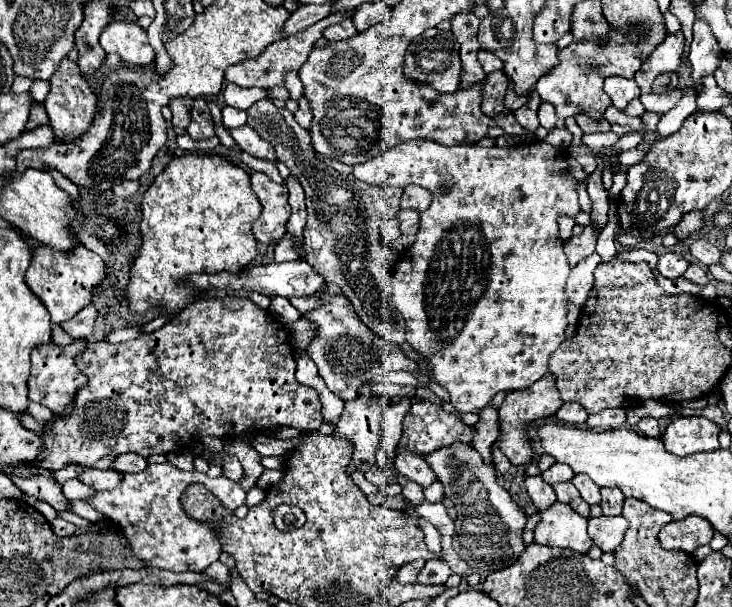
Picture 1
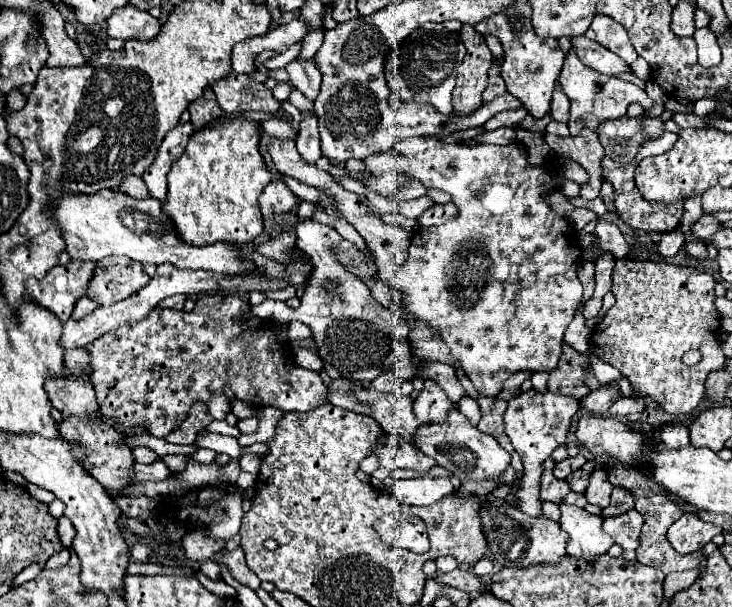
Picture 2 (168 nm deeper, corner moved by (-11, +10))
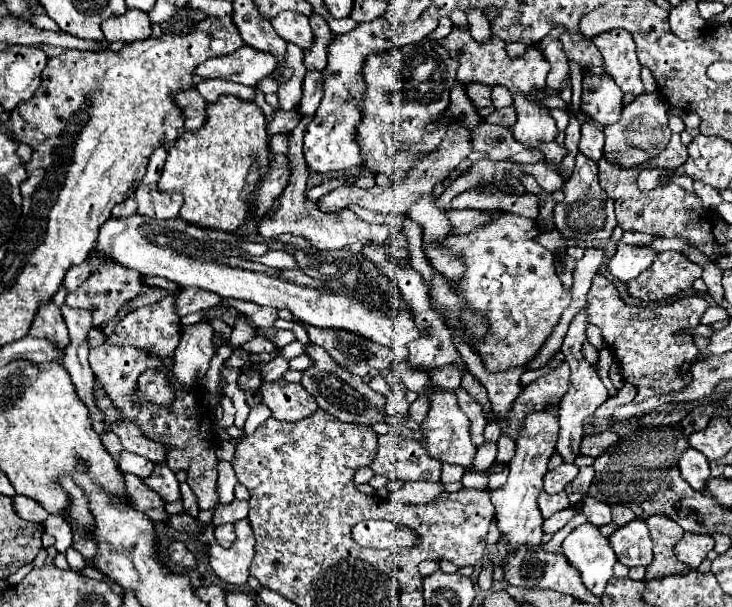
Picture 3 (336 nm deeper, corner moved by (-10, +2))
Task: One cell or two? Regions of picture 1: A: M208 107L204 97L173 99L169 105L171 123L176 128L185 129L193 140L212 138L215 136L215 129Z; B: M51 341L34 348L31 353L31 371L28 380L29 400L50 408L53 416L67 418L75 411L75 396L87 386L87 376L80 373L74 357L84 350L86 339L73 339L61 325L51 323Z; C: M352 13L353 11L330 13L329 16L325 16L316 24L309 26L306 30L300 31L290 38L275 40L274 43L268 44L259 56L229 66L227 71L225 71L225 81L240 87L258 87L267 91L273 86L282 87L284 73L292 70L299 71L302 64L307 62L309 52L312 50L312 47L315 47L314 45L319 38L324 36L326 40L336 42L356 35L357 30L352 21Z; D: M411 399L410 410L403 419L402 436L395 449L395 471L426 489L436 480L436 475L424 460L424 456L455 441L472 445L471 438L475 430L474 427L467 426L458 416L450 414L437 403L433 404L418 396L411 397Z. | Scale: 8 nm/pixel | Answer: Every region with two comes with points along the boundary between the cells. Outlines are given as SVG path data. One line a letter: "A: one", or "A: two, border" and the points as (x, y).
A: two, border (193, 99), (188, 108), (188, 122), (185, 128)
B: two, border (75, 339), (72, 343), (63, 347), (54, 341), (50, 341)
C: two, border (350, 17), (345, 16), (340, 21), (328, 25), (322, 31), (323, 35)
D: two, border (399, 445), (401, 444), (410, 450), (416, 451), (423, 457)

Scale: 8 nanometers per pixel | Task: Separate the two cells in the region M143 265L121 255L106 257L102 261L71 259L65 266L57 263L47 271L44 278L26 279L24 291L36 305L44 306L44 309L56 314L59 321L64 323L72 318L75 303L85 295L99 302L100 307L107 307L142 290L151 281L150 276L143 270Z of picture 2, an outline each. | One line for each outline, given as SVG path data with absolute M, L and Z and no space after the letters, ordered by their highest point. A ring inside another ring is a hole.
M121 255L103 258L97 263L86 296L99 302L100 307L132 296L151 281L143 265Z
M69 260L68 264L57 263L47 271L44 278L29 277L24 283L24 291L36 305L44 306L50 313L56 314L61 323L72 318L75 303L86 295L89 283L93 279L98 261Z

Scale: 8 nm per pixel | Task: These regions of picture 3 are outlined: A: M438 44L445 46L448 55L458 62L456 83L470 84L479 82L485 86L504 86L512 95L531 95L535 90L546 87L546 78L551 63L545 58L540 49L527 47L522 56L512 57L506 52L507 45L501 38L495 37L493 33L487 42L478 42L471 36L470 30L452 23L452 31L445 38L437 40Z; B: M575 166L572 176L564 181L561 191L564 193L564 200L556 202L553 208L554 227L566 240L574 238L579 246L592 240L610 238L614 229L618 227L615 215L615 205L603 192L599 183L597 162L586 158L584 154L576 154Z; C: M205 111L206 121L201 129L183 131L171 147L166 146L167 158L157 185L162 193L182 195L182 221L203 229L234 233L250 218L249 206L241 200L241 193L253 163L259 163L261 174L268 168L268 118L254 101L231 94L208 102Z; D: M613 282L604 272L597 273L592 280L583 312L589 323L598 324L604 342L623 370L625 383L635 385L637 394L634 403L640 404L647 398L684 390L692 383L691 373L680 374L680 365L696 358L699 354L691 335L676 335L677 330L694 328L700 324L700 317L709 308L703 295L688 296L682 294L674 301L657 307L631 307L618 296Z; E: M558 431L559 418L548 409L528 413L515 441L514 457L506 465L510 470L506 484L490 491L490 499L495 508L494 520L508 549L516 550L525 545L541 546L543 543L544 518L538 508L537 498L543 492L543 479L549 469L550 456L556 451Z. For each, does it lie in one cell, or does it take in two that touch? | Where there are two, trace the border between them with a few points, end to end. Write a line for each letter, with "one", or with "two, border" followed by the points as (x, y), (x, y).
A: one
B: one
C: one
D: one
E: one

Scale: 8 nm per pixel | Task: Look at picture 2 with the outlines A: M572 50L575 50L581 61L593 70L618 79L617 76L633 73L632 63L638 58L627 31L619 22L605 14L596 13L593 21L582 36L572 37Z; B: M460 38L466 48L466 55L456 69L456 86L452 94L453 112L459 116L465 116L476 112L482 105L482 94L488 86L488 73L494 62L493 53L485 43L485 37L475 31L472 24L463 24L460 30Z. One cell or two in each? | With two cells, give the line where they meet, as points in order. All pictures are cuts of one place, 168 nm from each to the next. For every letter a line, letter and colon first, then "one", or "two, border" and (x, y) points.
A: two, border (583, 35), (616, 53), (631, 65)
B: one

